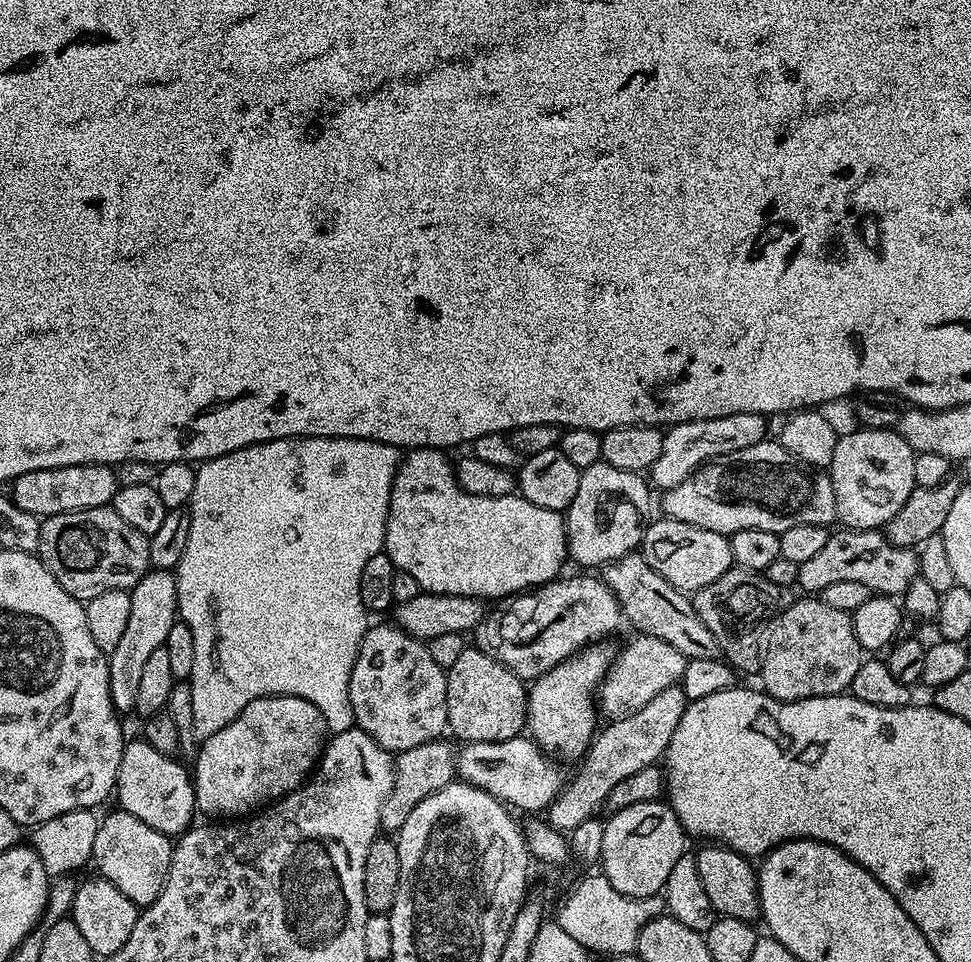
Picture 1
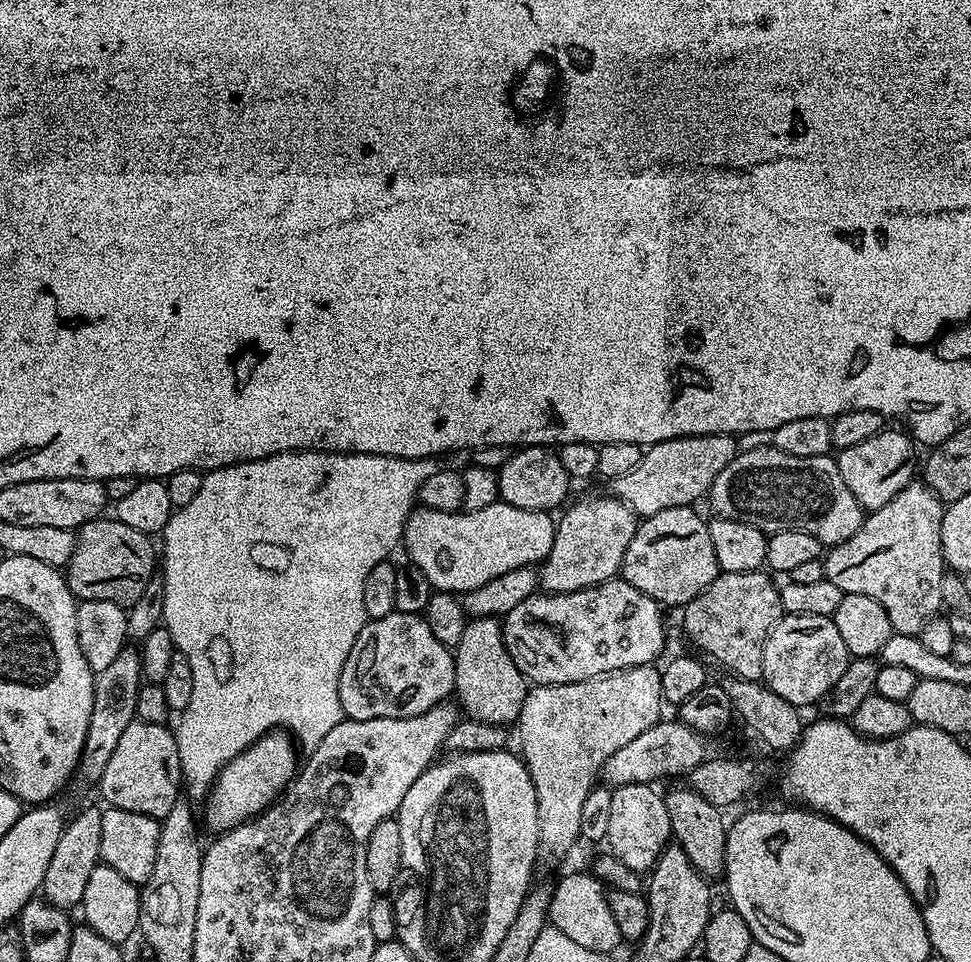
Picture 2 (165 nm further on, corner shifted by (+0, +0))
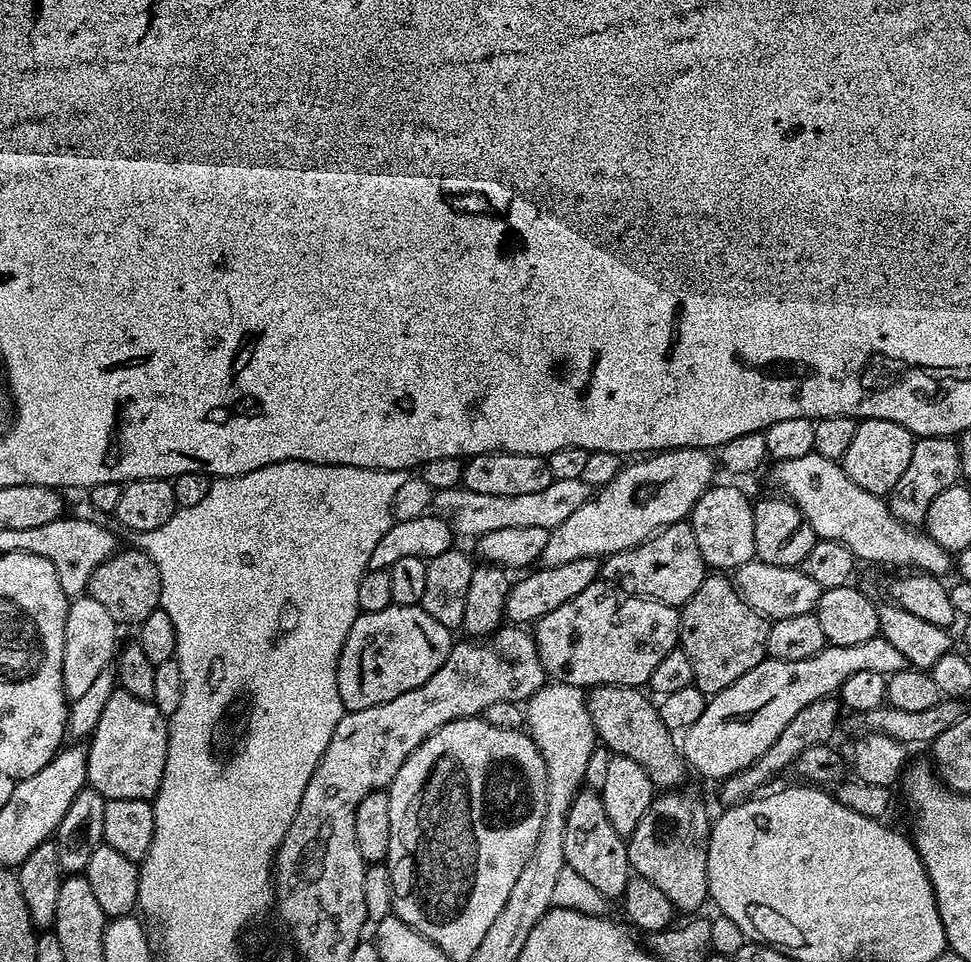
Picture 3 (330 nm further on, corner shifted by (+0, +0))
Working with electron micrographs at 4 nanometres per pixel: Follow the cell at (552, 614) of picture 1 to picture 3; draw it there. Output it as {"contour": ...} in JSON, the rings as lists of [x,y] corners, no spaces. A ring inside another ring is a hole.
{"contour":[[[597,582],[582,590],[578,598],[535,621],[534,635],[544,671],[553,681],[585,690],[606,684],[615,684],[617,688],[640,688],[651,681],[658,664],[679,645],[680,613],[673,605],[621,592],[608,582]]]}

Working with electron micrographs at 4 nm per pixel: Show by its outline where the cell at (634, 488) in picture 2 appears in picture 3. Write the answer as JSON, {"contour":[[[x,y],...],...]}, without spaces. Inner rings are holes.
{"contour":[[[553,480],[546,490],[538,494],[518,496],[495,496],[474,494],[468,488],[459,486],[442,489],[434,496],[434,508],[457,533],[479,538],[500,530],[514,530],[515,527],[532,526],[549,530],[562,526],[566,518],[581,508],[590,499],[590,489],[583,480]]]}

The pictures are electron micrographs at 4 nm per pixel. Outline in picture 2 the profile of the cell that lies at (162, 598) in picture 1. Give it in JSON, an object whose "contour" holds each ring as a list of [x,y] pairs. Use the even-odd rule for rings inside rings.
{"contour":[[[132,646],[124,647],[106,670],[95,673],[95,678],[94,706],[90,710],[90,726],[86,730],[84,752],[78,765],[78,774],[90,774],[90,782],[98,782],[102,778],[102,770],[106,770],[110,763],[110,754],[114,754],[118,738],[122,738],[122,730],[136,719],[138,690],[142,683],[139,651]]]}

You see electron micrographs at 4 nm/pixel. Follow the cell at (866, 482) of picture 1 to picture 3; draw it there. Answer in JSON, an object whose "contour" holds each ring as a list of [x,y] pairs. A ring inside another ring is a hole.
{"contour":[[[862,420],[856,425],[854,442],[850,450],[846,450],[842,461],[846,474],[862,490],[870,490],[870,494],[881,498],[887,497],[898,486],[902,474],[906,474],[906,466],[910,466],[910,454],[914,454],[916,440],[906,426],[898,426],[898,422],[889,420]]]}

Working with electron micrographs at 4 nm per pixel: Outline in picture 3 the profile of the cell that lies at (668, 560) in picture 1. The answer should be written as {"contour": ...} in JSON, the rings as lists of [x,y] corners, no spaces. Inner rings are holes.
{"contour":[[[691,523],[672,524],[663,532],[657,533],[645,544],[632,549],[631,552],[620,552],[603,561],[602,572],[621,592],[633,596],[644,596],[647,600],[657,600],[663,604],[682,606],[702,586],[706,575],[706,565],[702,550],[698,550],[698,538],[694,538]]]}

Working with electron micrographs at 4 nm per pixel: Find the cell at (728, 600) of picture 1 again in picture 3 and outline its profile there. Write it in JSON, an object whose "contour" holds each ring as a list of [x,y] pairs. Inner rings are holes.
{"contour":[[[705,575],[694,598],[679,609],[679,647],[694,666],[694,687],[709,698],[738,682],[742,674],[754,670],[768,656],[769,621],[748,605],[735,583],[724,576]]]}

